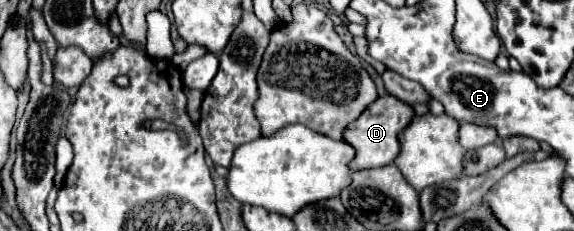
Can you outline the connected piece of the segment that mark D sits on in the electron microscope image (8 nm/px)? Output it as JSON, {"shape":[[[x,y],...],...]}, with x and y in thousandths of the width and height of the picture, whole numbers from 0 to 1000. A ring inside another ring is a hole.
{"shape":[[[667,411],[660,420],[650,455],[643,455],[643,472],[636,472],[636,489],[629,489],[629,506],[622,524],[615,524],[605,558],[601,558],[601,610],[608,610],[608,628],[618,636],[622,671],[611,706],[611,732],[643,732],[643,723],[667,723],[688,697],[688,680],[695,671],[695,576],[713,541],[713,524],[723,506],[723,481],[716,455],[695,437],[685,411]]]}

